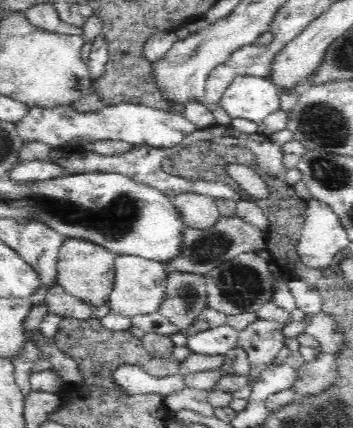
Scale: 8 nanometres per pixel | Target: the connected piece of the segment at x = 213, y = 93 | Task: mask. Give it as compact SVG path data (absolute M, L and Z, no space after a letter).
M226 62L216 66L206 79L206 96L202 103L213 112L218 125L230 125L232 118L219 108L219 98L236 77L234 67Z

